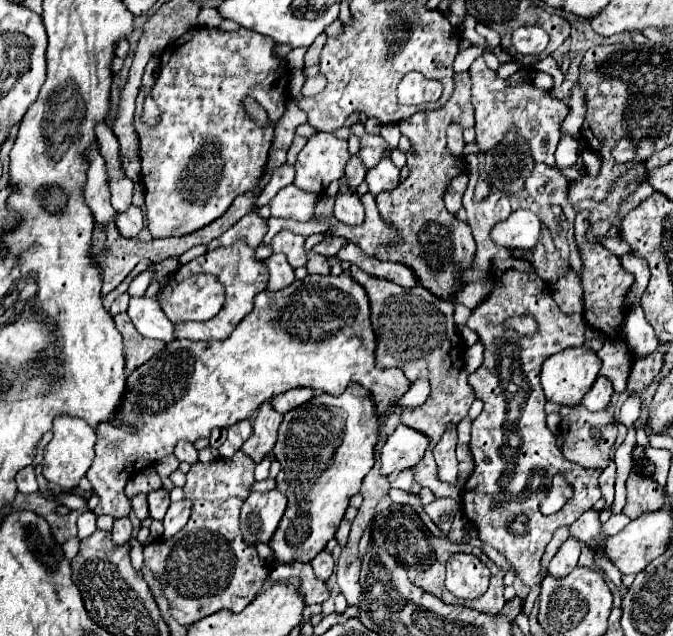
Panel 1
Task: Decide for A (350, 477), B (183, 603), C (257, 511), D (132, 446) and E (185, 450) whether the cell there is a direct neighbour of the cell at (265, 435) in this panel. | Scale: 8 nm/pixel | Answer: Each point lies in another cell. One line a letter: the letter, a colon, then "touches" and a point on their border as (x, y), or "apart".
A: touches (277, 434)
B: touches (247, 456)
C: apart
D: touches (258, 407)
E: apart

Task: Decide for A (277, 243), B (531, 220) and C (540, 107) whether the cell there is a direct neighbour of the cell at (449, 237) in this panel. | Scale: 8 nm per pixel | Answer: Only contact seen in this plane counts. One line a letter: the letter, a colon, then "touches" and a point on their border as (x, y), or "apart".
A: apart
B: apart
C: touches (471, 99)

